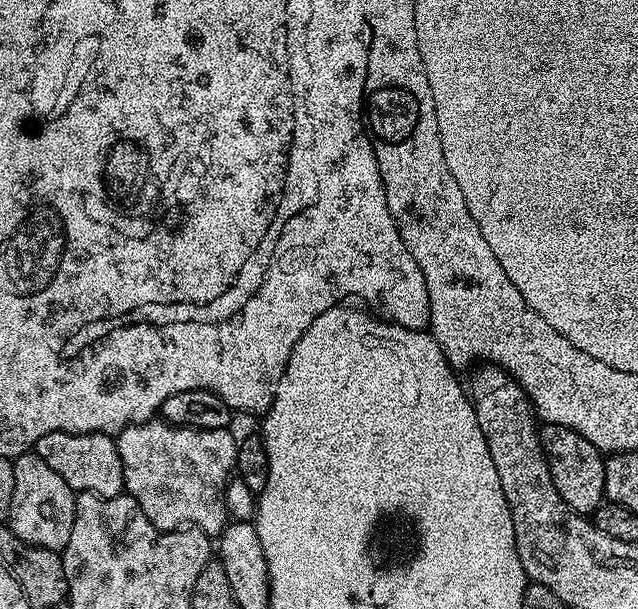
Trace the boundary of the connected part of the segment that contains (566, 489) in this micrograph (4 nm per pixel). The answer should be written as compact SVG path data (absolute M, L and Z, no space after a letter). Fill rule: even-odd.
M543 423L540 435L542 452L546 456L546 461L550 463L552 482L556 486L560 498L564 498L564 502L573 512L589 517L602 507L606 500L604 490L606 462L603 453L599 452L596 446L592 446L592 442L588 442L588 438L584 438L568 426Z

